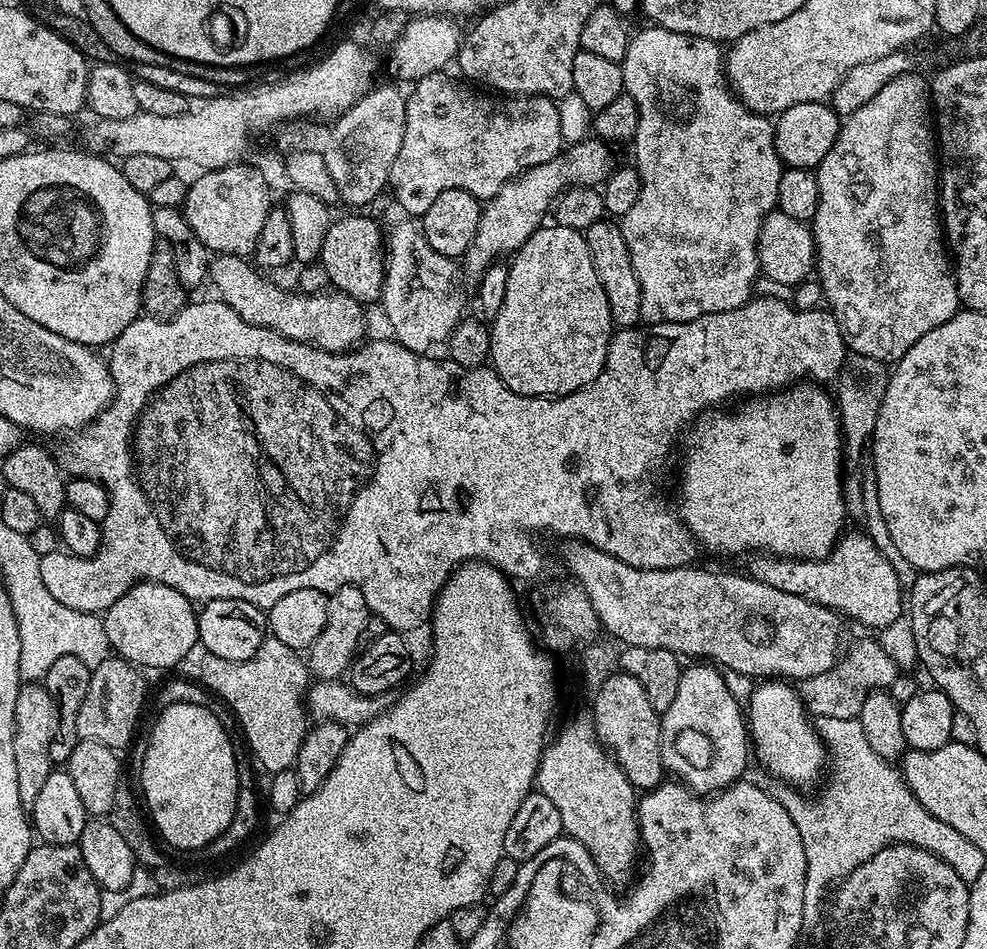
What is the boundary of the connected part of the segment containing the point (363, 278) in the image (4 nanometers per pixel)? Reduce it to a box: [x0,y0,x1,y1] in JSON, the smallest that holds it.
[318,216,386,306]

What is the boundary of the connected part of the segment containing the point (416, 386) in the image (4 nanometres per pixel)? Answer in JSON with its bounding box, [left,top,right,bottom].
[42,294,846,634]

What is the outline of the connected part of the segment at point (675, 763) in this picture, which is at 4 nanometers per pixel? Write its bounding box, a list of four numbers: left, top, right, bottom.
[660,662,750,794]

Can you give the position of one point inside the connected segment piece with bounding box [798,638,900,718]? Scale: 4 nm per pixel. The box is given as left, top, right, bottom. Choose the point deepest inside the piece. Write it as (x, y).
(864, 667)

